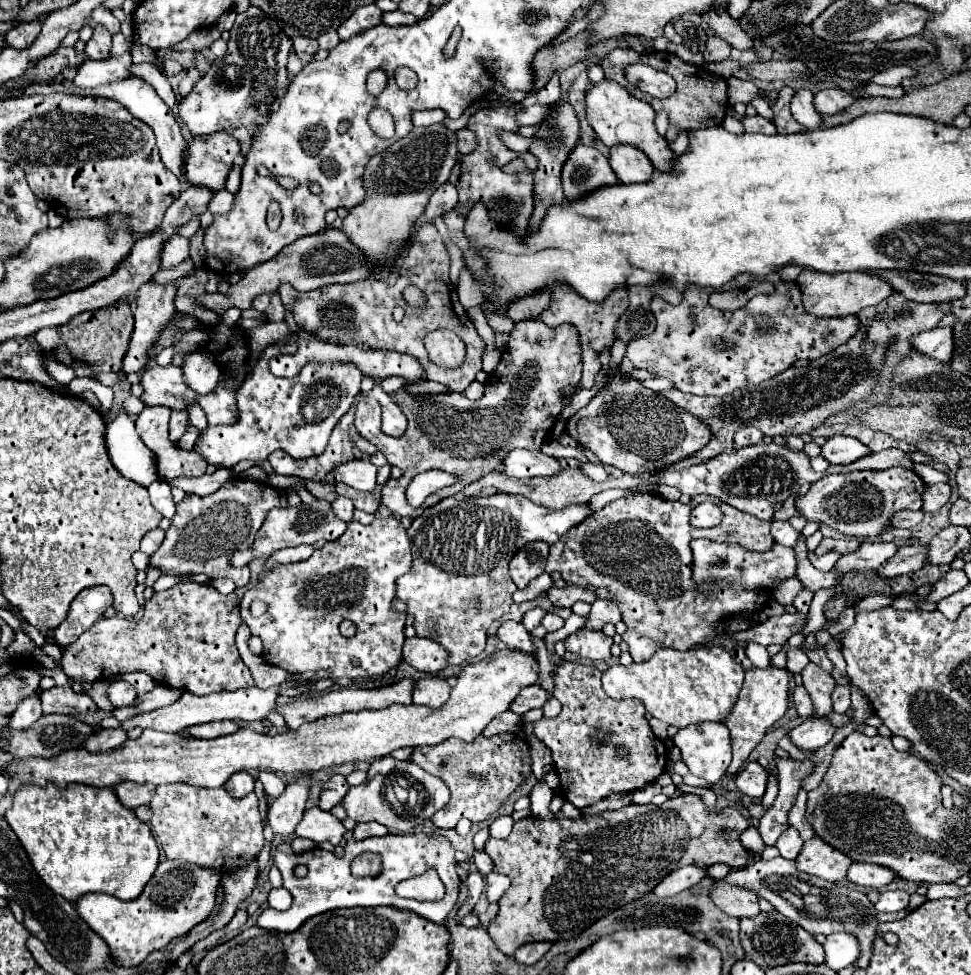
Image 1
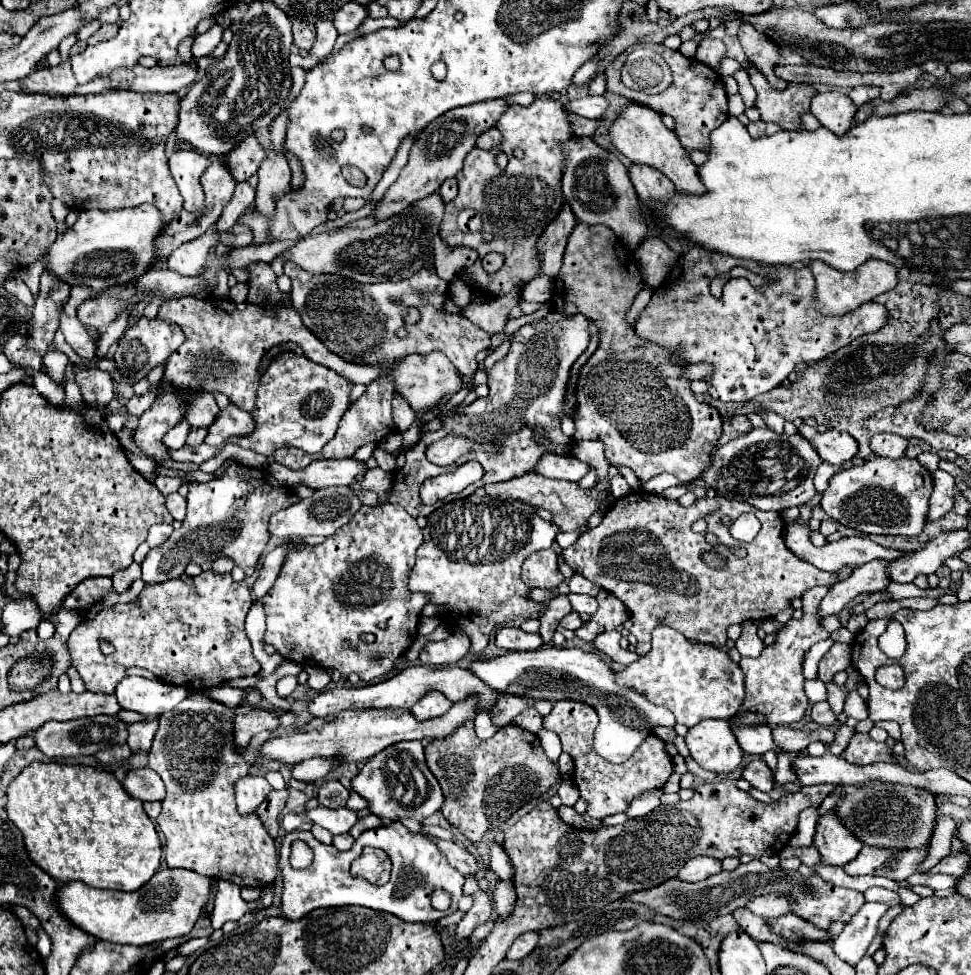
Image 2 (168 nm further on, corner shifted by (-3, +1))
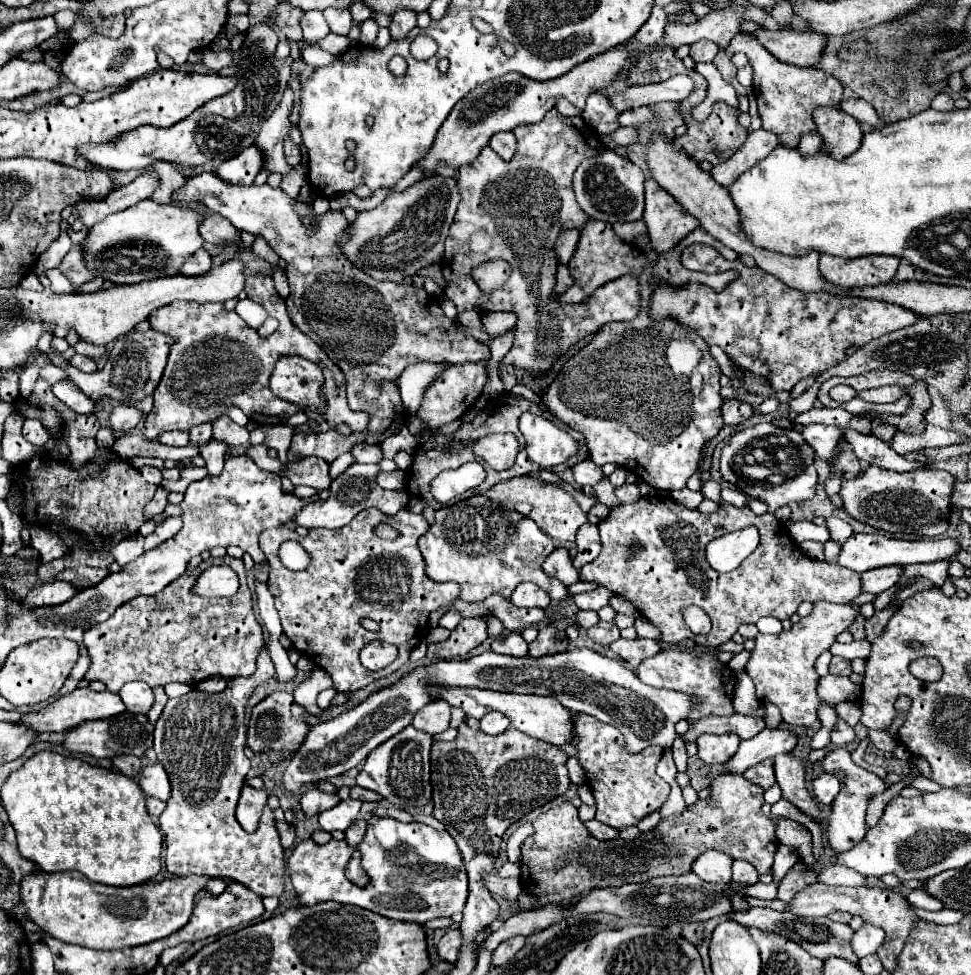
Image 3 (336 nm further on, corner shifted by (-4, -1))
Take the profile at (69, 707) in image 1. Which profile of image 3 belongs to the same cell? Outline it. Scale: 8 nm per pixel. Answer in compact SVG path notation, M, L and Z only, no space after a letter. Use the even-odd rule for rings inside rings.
M76 688L74 692L60 696L50 706L42 708L38 712L22 714L22 718L18 722L22 722L22 726L30 726L30 730L38 730L38 732L66 732L66 730L78 726L80 722L110 718L110 716L116 716L116 714L122 714L124 710L126 710L124 702L120 700L118 694L112 694L108 690L92 692L90 688Z

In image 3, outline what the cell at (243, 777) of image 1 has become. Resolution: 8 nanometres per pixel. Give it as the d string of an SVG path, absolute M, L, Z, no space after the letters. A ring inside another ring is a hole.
M244 786L240 794L240 802L236 808L236 820L246 832L254 832L258 826L258 820L262 816L262 808L266 804L268 792L266 790L256 790L252 786Z

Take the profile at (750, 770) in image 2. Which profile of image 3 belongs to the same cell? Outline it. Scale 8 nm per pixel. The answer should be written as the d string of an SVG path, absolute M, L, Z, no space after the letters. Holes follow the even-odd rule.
M764 760L752 768L748 768L744 774L742 774L746 780L754 782L756 786L768 790L772 784L776 784L776 778L774 778L774 768L772 768L772 760Z

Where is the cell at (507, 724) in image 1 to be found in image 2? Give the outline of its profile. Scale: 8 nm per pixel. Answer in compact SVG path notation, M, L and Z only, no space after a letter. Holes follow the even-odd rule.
M477 714L475 716L475 732L479 738L491 738L497 732L497 728L491 724L489 714Z

